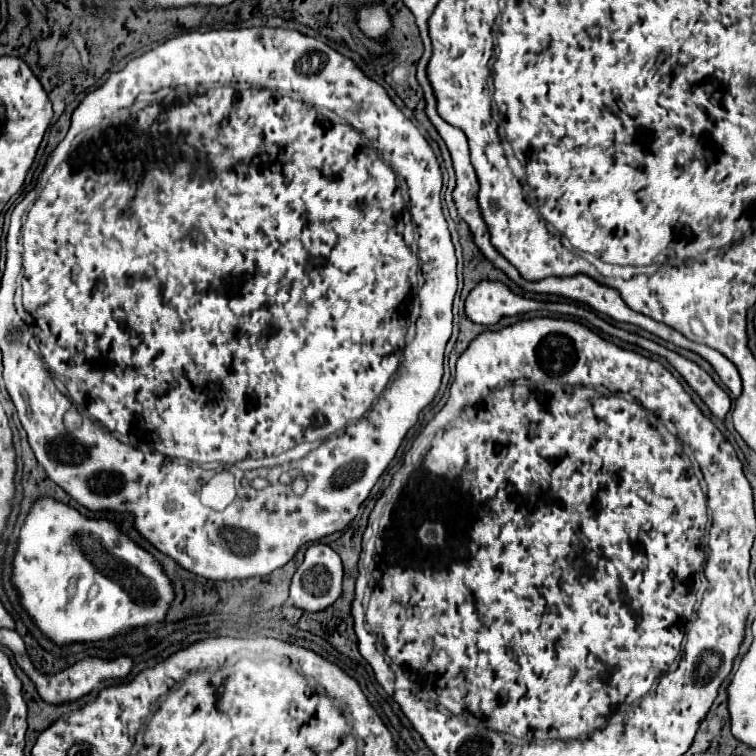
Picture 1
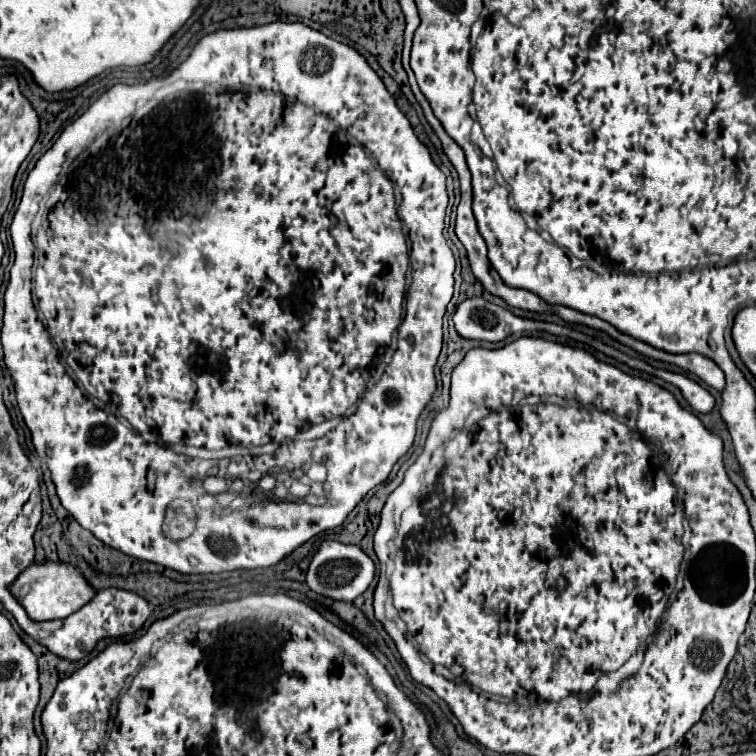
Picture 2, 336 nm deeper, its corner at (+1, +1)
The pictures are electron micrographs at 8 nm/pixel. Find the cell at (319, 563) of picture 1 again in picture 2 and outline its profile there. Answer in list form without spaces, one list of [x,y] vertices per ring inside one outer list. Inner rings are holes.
[[[324,540],[310,562],[310,568],[306,574],[306,584],[310,586],[310,590],[314,590],[322,596],[352,602],[362,592],[366,592],[366,588],[374,580],[374,572],[376,572],[374,560],[362,548],[352,546],[352,544],[342,544],[336,540]]]

